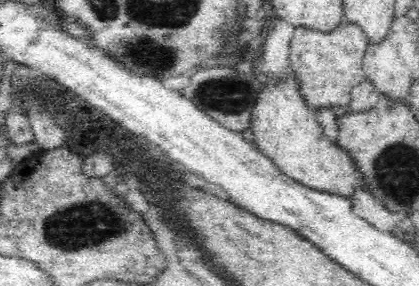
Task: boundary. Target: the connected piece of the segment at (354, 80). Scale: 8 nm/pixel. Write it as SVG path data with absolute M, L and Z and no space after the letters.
M344 21L332 33L304 27L296 29L289 49L291 71L295 74L299 90L312 111L317 114L318 110L325 107L349 105L352 88L366 80L362 66L368 44L369 39L362 28L348 21Z

